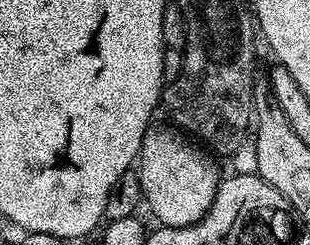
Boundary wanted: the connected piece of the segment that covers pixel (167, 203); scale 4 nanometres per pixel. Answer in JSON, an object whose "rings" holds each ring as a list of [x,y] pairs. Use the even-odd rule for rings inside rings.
{"rings":[[[157,126],[147,130],[136,163],[145,209],[150,209],[163,226],[191,226],[205,216],[212,208],[212,200],[216,200],[218,166],[205,149],[197,150],[185,133]]]}

